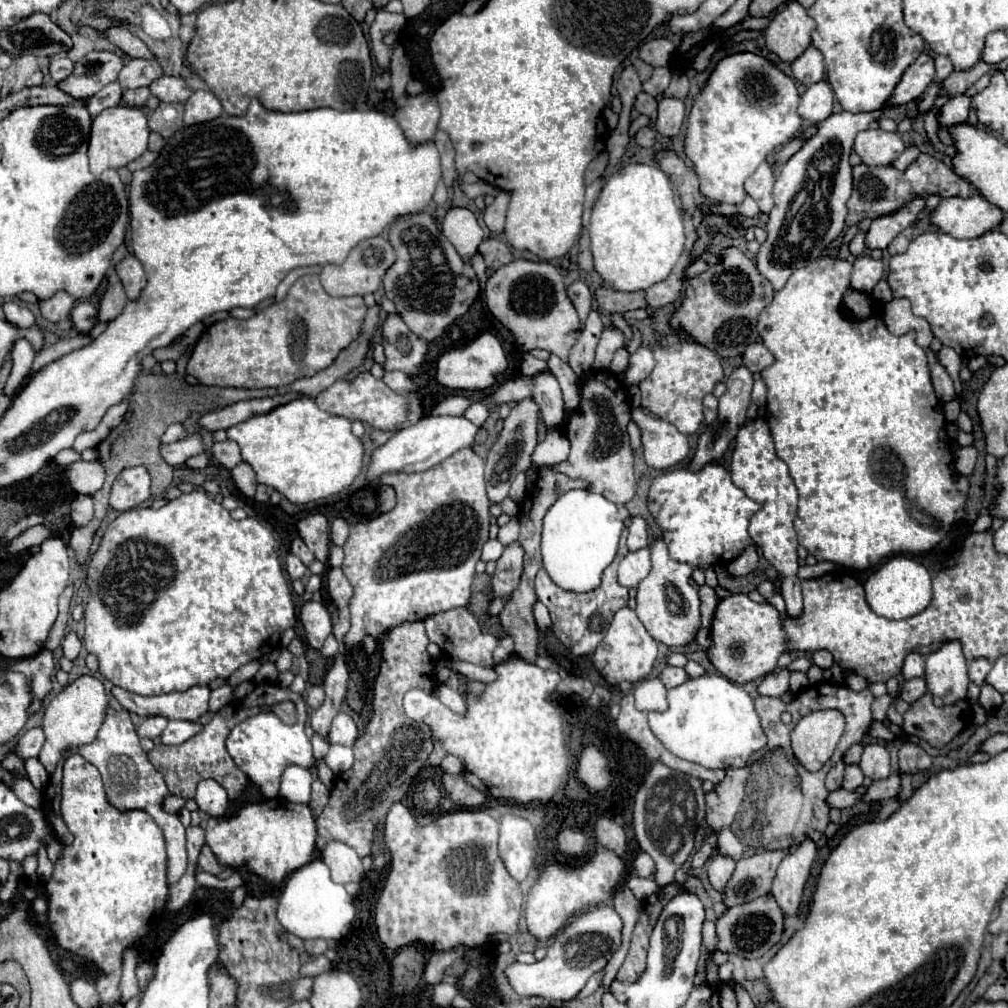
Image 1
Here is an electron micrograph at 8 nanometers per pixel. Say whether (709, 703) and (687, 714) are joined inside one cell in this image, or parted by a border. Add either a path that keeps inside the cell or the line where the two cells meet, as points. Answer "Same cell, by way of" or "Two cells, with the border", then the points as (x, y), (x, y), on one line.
Same cell, by way of (698, 707)

